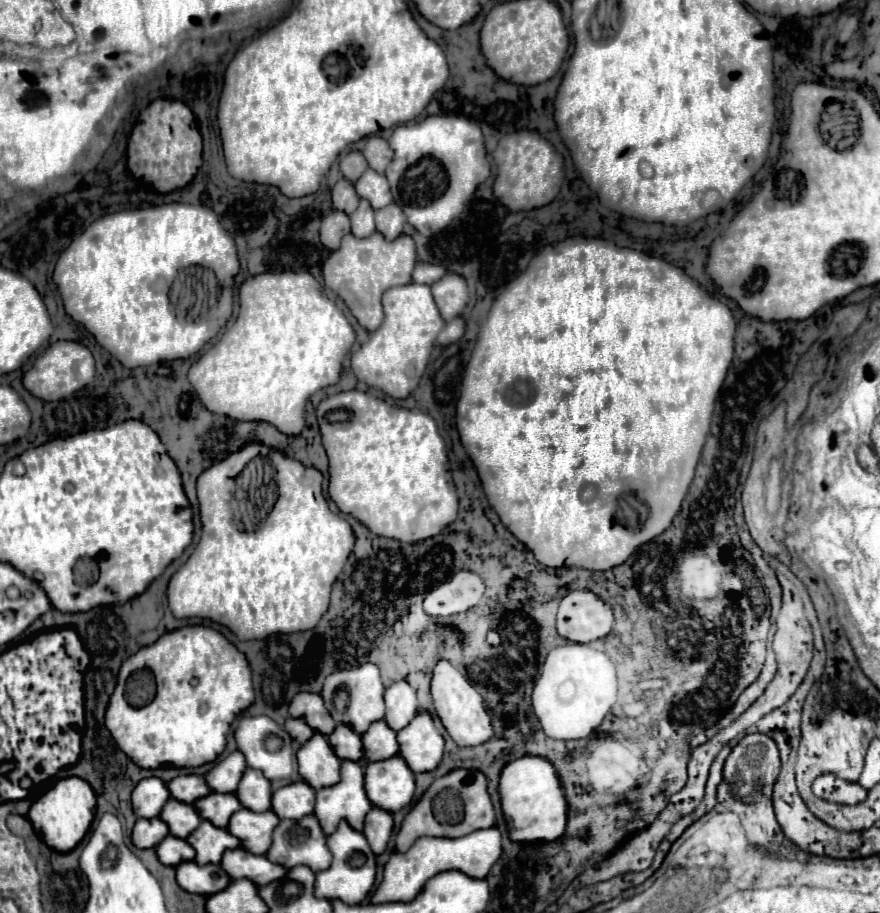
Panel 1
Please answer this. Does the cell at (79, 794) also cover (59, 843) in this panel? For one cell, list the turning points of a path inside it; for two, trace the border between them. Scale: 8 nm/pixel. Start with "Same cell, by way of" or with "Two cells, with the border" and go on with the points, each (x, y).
Same cell, by way of (69, 819)

